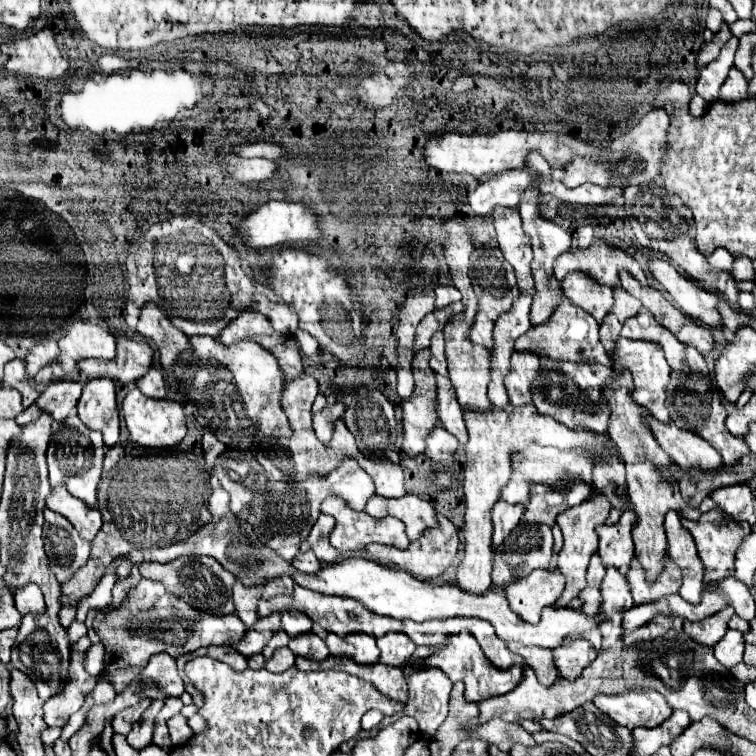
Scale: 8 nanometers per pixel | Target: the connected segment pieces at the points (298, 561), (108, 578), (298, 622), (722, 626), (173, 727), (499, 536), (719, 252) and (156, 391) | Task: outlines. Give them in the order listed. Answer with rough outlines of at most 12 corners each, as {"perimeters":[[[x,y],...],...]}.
{"perimeters":[[[313,552],[297,554],[291,564],[305,574],[317,574],[321,562]],[[115,564],[107,568],[97,588],[79,600],[77,620],[89,610],[111,604],[111,590],[117,582]],[[301,610],[281,614],[283,630],[291,636],[311,632],[311,618]],[[733,608],[715,612],[701,622],[685,620],[693,640],[715,646],[727,632]],[[181,714],[169,720],[173,746],[185,744],[193,736],[187,718]],[[499,500],[493,508],[493,548],[519,524],[521,504]],[[717,248],[709,256],[709,264],[717,270],[731,270],[735,258]],[[151,368],[137,380],[137,388],[149,398],[167,398],[163,372]]]}

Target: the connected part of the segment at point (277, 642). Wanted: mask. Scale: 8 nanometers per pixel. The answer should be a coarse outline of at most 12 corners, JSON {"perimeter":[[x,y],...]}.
{"perimeter":[[281,630],[263,650],[269,660],[277,648],[287,646],[291,638]]}

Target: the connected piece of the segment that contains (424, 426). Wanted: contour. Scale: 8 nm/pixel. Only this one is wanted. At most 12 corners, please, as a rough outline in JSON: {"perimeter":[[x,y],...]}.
{"perimeter":[[429,348],[413,360],[415,396],[401,404],[403,452],[417,456],[439,424]]}

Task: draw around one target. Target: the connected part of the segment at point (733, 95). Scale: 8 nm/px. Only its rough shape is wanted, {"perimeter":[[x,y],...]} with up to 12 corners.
{"perimeter":[[735,66],[721,86],[723,102],[745,100],[749,82]]}

